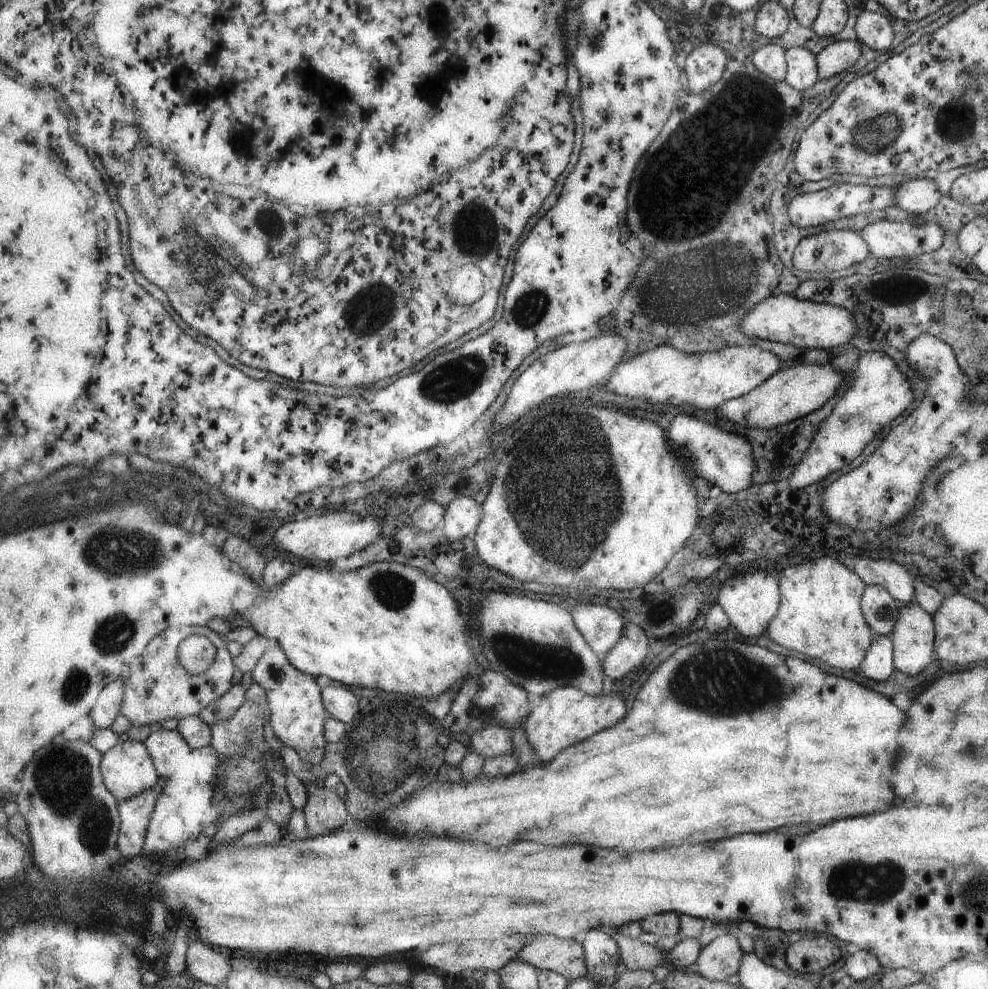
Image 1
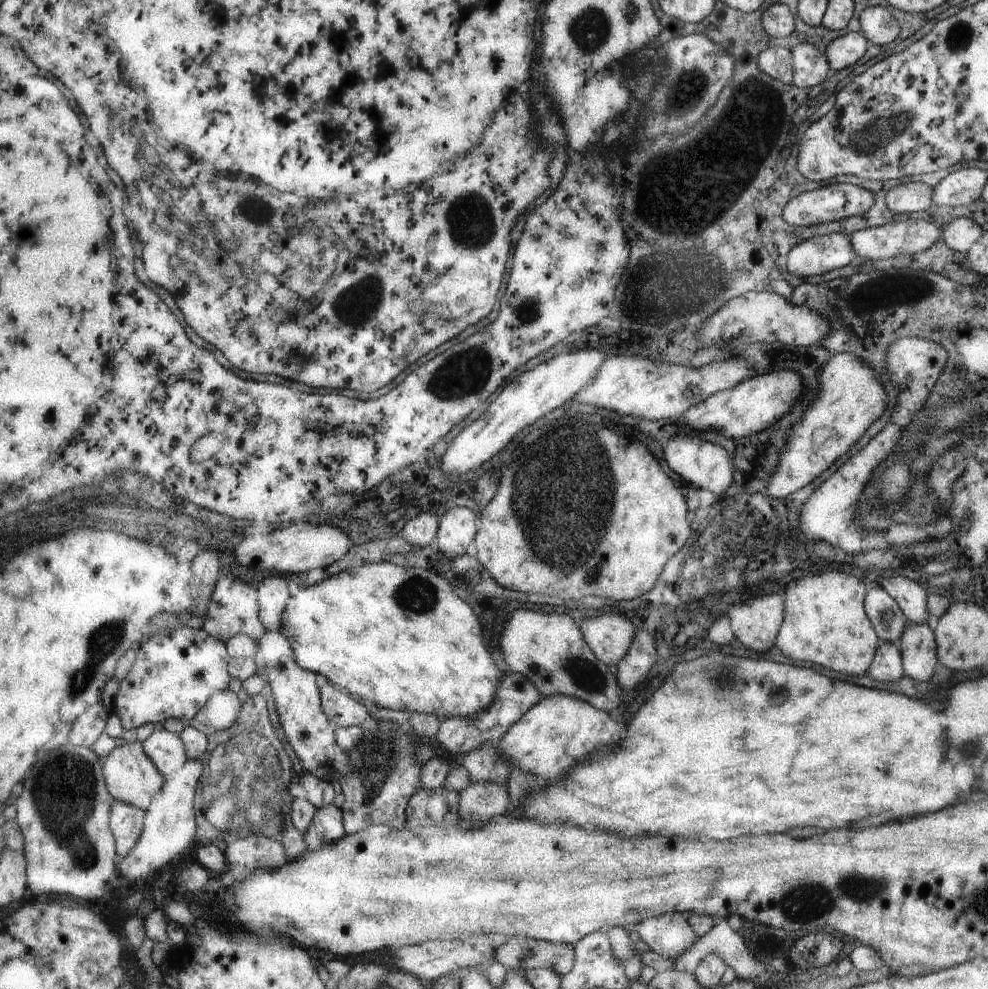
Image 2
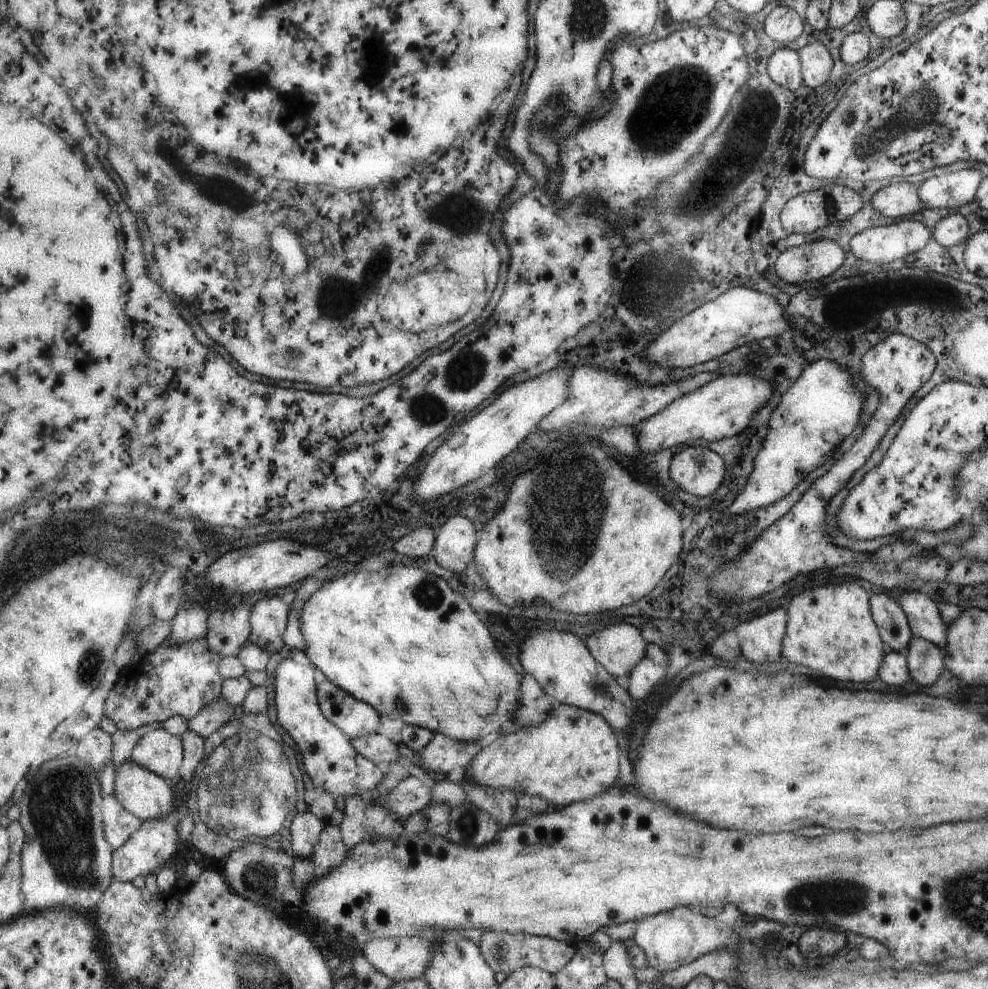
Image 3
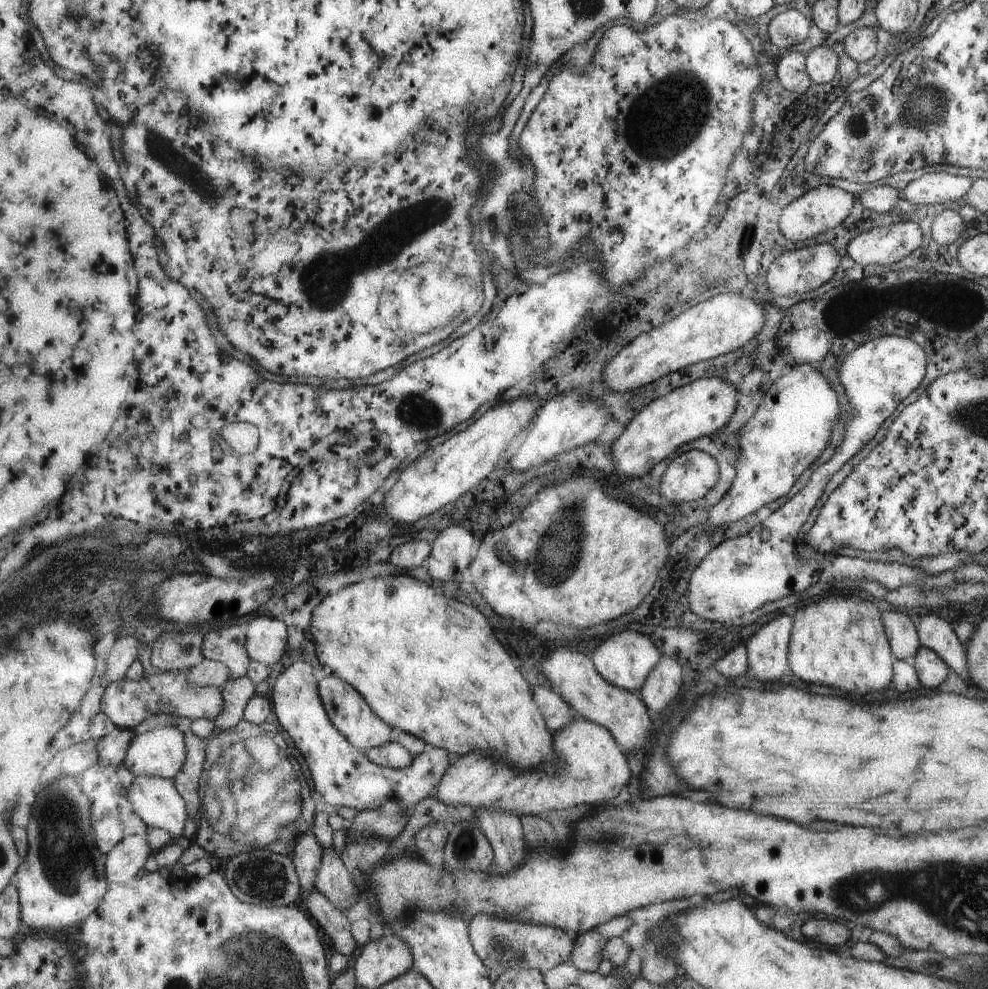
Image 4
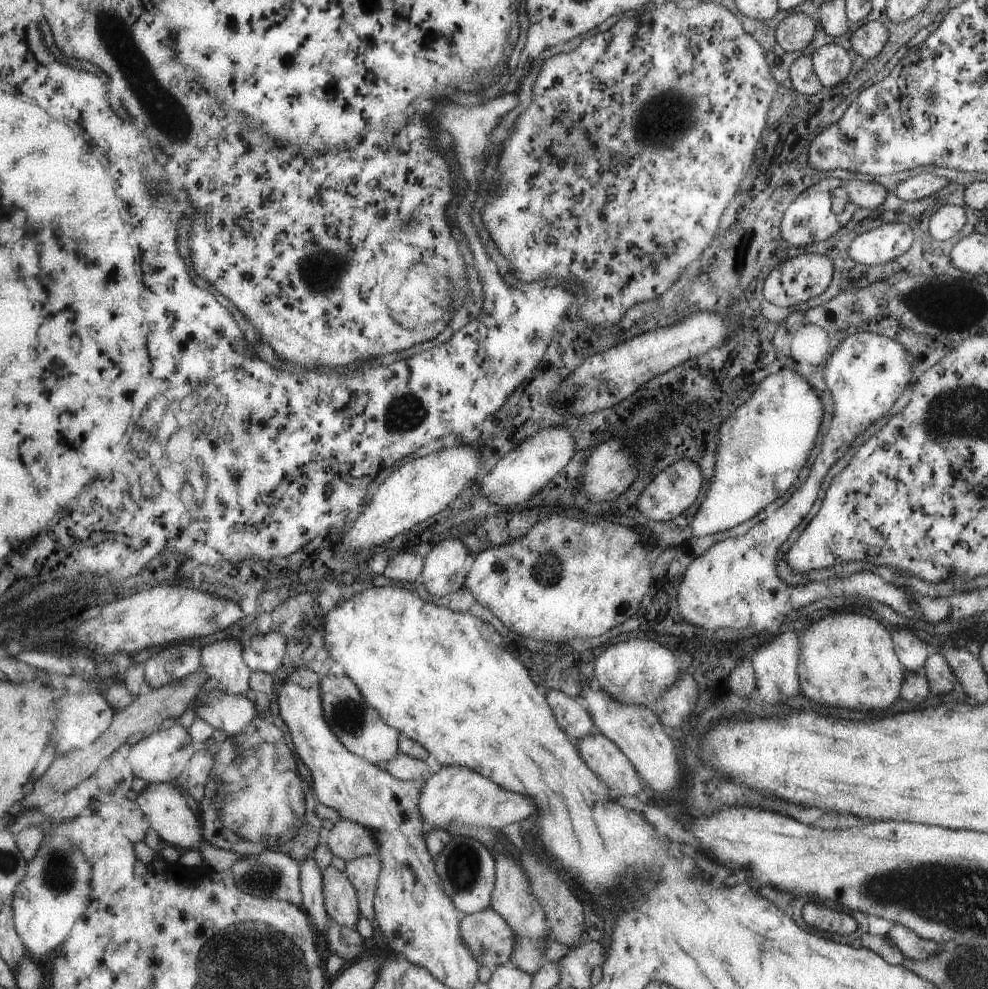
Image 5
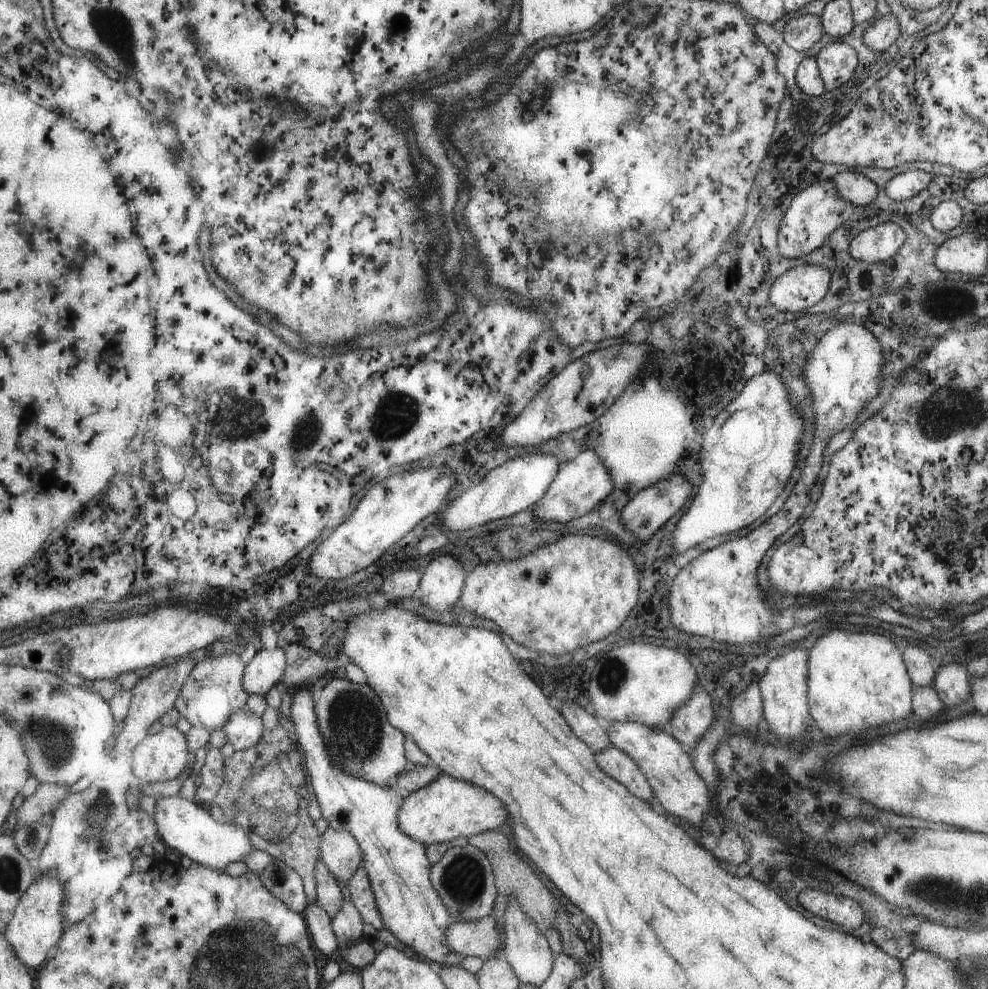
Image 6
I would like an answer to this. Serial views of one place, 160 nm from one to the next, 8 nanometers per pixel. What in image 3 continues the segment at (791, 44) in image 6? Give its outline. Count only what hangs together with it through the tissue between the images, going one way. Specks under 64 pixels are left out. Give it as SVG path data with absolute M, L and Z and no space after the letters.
M776 5L764 20L764 31L769 40L778 43L795 40L803 30L802 16L793 9Z

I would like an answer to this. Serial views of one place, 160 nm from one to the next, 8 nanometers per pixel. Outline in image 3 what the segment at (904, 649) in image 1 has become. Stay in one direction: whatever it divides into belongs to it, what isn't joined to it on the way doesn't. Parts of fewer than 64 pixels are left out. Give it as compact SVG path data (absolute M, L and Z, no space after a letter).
M912 637L906 649L910 681L921 686L933 684L944 670L941 648L923 638Z

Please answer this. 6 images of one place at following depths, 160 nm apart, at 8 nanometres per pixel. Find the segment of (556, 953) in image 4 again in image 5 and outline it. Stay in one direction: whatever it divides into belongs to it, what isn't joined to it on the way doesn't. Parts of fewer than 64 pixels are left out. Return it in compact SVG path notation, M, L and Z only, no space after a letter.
M492 906L462 916L461 930L464 941L481 965L494 969L511 962L516 950L516 932Z

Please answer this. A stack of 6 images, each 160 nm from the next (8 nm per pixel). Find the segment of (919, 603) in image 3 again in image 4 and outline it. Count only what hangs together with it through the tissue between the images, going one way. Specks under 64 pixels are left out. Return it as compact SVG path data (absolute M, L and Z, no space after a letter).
M924 614L917 619L915 630L921 647L927 647L940 655L941 659L965 682L968 680L964 646L953 632L951 624L942 617Z

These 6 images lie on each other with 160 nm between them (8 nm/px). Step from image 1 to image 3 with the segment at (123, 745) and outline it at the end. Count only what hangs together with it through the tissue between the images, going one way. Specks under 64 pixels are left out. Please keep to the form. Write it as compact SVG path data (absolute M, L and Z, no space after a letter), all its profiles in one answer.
M133 761L124 762L116 771L114 795L128 811L136 814L143 821L153 817L169 818L170 812L175 808L173 782Z

